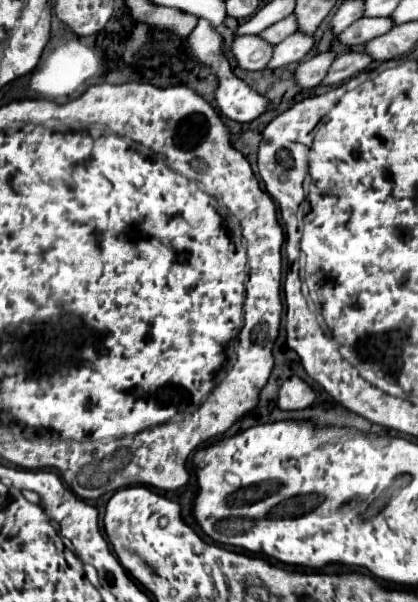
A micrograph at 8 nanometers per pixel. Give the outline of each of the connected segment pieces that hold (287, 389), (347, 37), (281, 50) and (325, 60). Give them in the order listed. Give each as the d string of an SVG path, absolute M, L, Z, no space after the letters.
M298 376L288 378L280 386L280 398L278 398L280 410L302 410L302 408L308 408L312 400L314 400L314 392Z
M384 16L384 18L360 18L348 30L344 30L338 38L344 44L356 46L356 44L364 44L364 42L368 42L368 40L380 36L380 34L386 34L394 26L396 24L392 22L390 16Z
M296 32L296 34L288 36L280 44L276 44L274 56L272 56L268 68L280 68L280 66L300 62L314 48L314 44L316 44L316 40L312 34L298 34Z
M322 52L322 54L314 56L312 60L302 62L296 68L296 82L302 88L314 88L314 86L318 86L322 82L324 74L328 74L334 58L338 58L334 52Z

